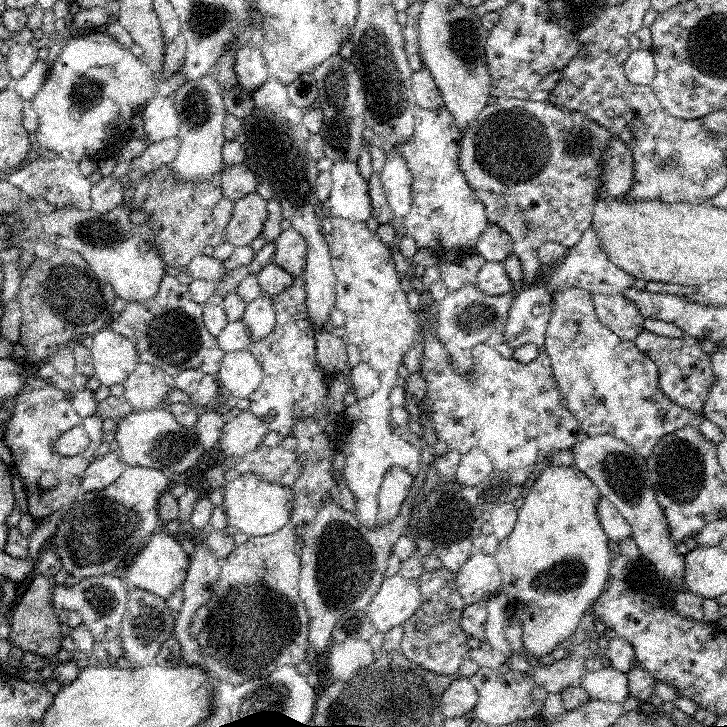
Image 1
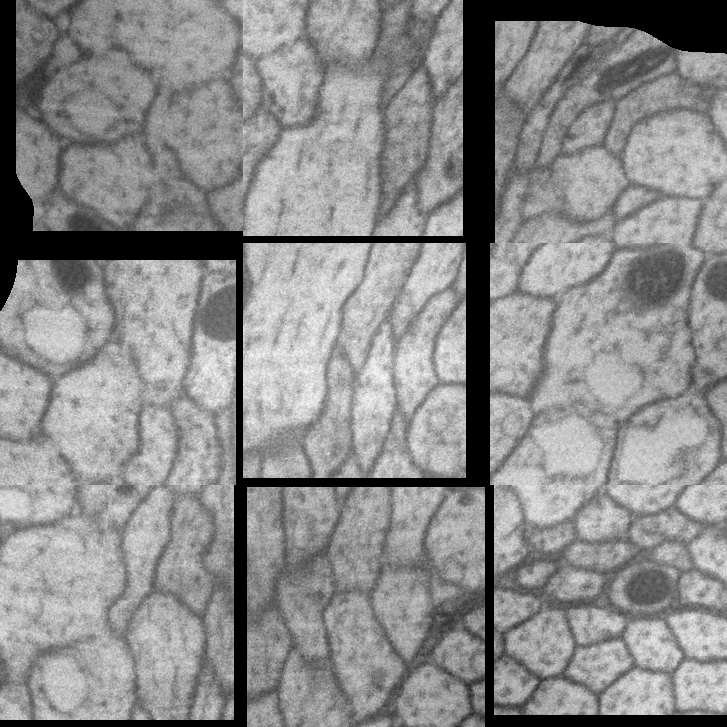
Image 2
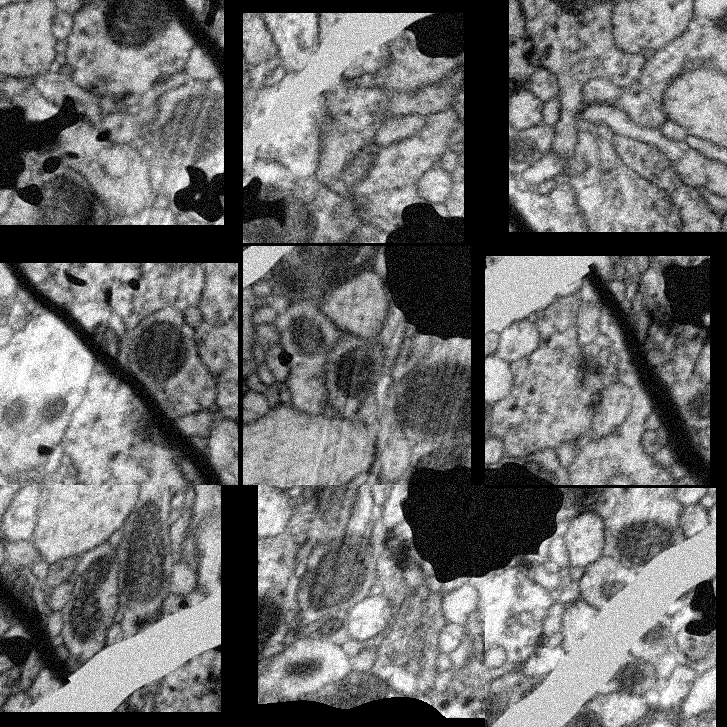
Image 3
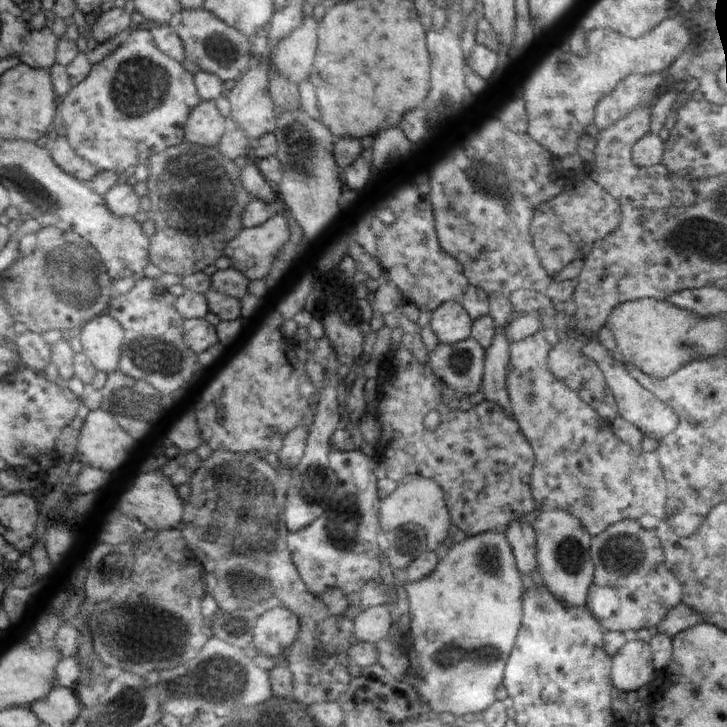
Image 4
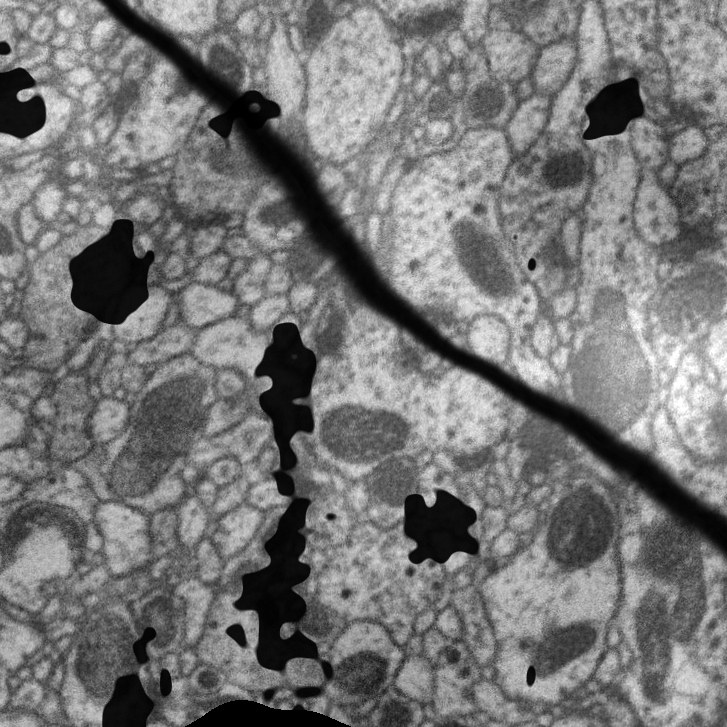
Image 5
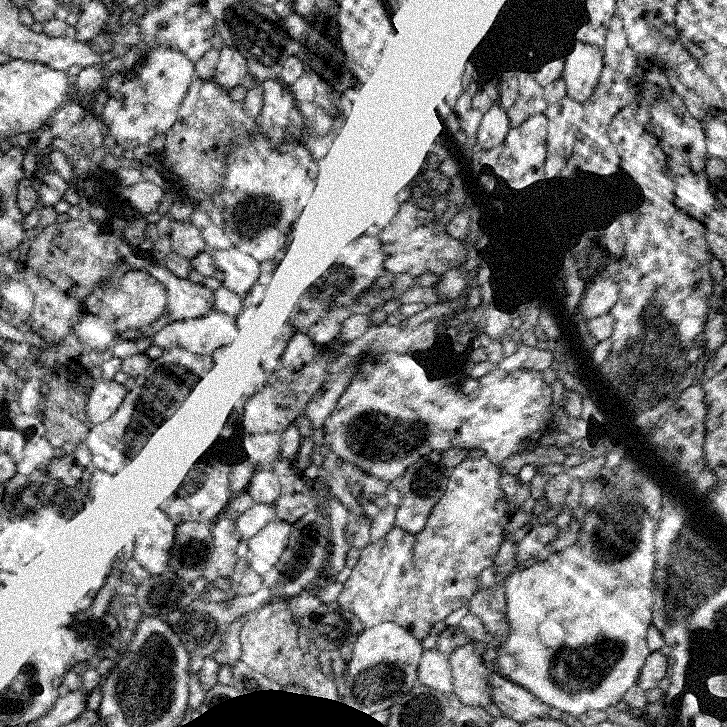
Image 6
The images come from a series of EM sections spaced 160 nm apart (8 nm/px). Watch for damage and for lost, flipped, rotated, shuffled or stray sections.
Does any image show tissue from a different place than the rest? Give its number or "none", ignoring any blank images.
2

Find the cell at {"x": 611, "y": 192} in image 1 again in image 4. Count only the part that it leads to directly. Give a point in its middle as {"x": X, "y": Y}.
{"x": 565, "y": 229}

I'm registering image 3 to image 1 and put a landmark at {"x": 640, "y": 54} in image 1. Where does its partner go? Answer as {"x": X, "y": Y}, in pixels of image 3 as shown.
{"x": 437, "y": 170}

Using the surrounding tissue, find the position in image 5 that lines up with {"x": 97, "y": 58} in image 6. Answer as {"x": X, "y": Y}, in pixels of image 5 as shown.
{"x": 99, "y": 82}

